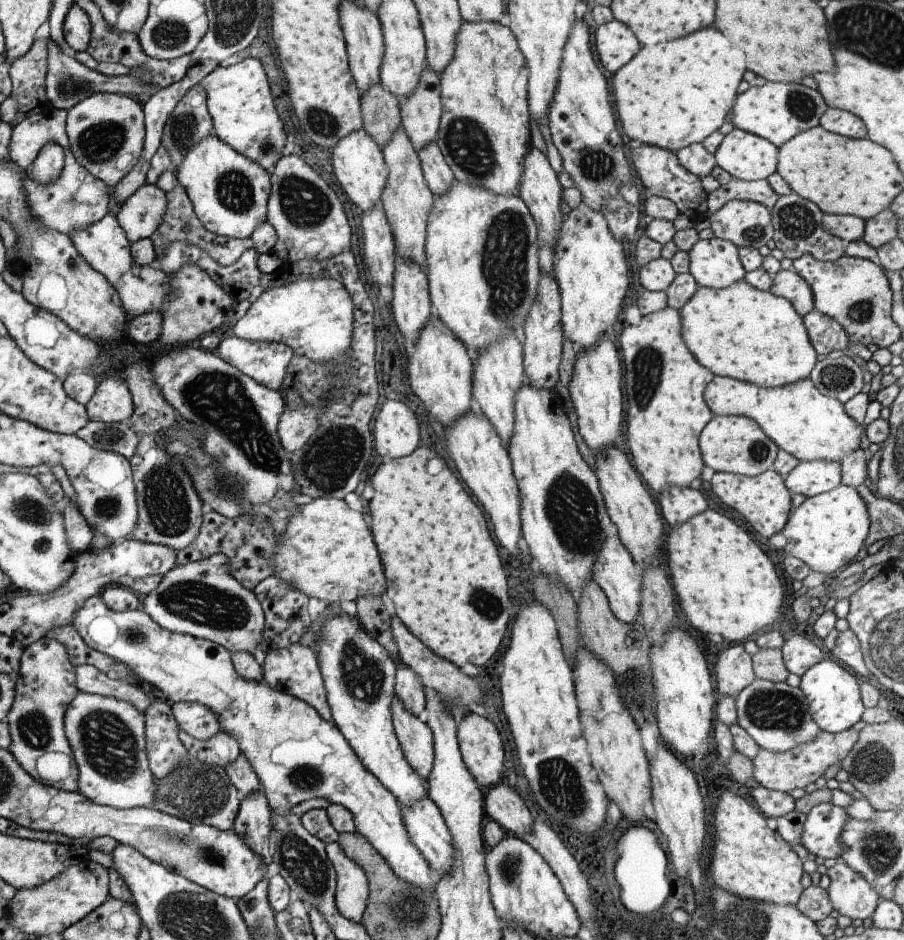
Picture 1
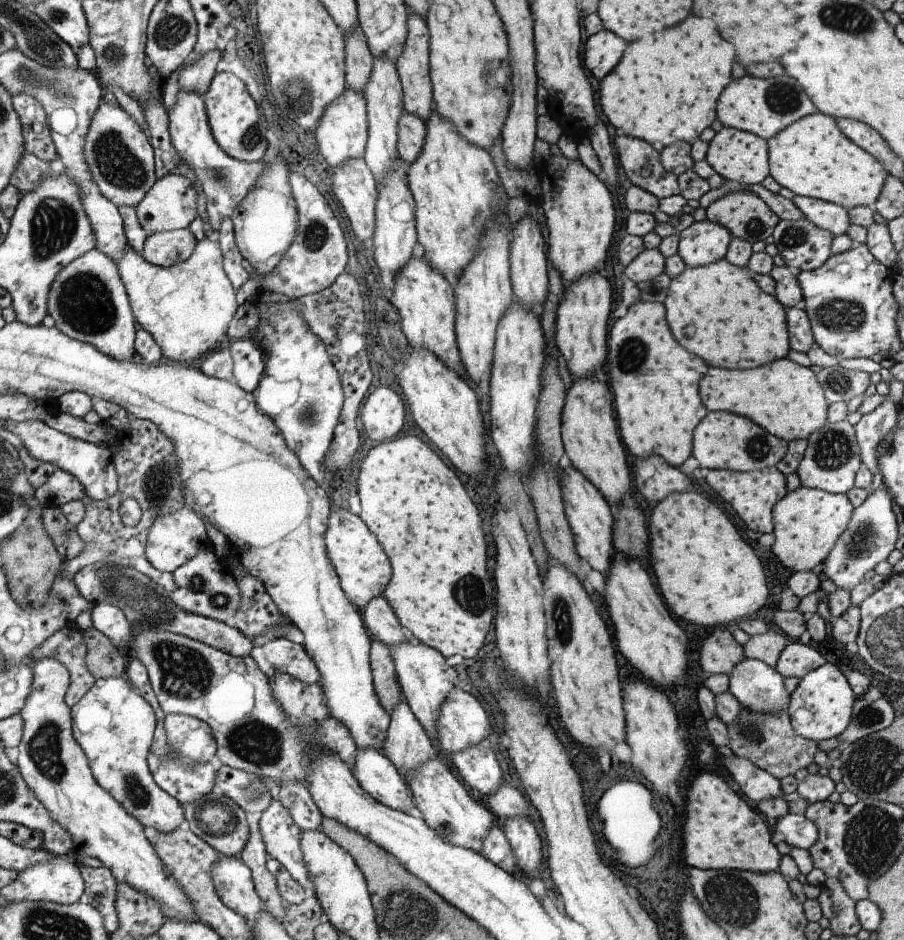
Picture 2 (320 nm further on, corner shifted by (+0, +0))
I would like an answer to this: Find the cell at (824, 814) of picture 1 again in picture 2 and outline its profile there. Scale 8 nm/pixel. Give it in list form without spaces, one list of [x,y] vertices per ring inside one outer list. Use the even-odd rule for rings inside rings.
[[[786,813],[777,820],[776,830],[782,833],[785,842],[792,847],[808,850],[818,838],[817,826],[804,815]]]

